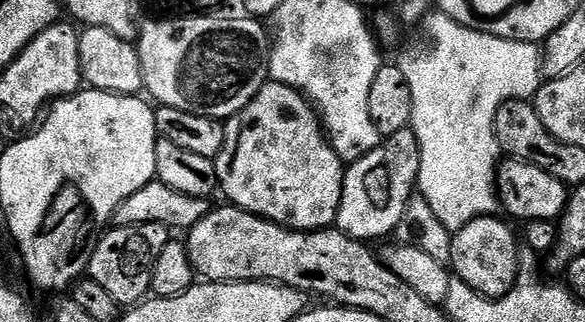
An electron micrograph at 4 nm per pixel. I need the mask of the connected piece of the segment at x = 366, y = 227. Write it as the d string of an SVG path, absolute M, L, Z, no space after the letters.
M409 127L396 131L391 137L385 138L381 145L375 147L372 152L364 155L358 161L349 162L344 179L344 191L340 199L336 228L358 241L374 243L378 237L378 193L402 193L405 189L413 190L418 183L419 171L420 143L416 139L414 130Z

